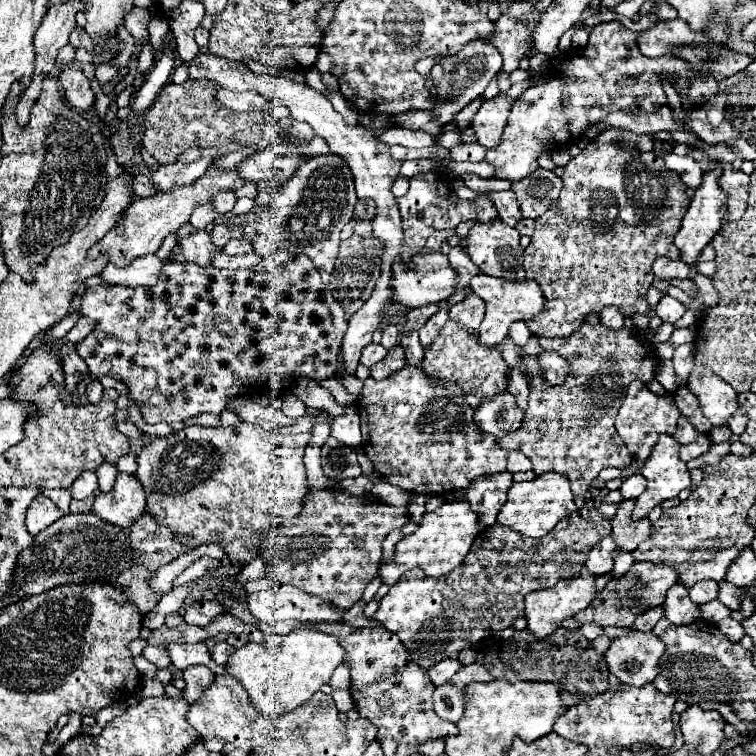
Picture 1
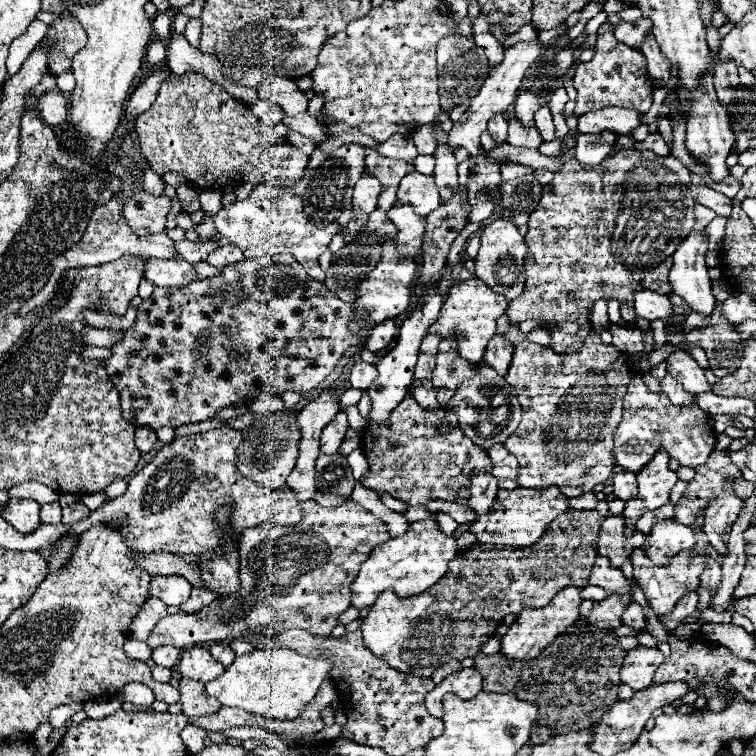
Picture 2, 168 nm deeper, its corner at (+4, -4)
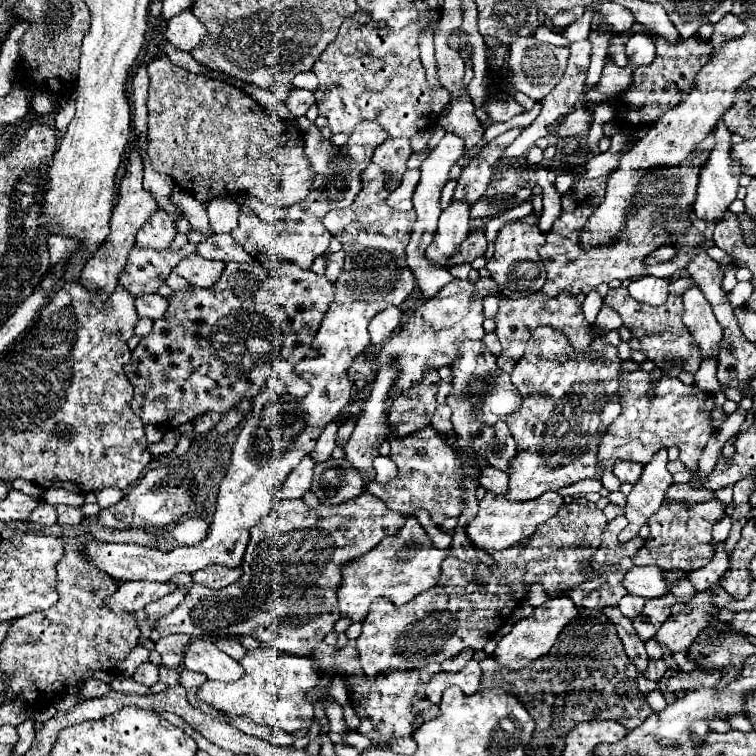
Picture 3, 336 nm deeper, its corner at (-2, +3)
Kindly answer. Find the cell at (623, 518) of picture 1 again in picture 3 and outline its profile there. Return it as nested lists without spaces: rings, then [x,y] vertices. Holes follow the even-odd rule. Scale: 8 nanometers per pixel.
[[[625,515],[615,517],[611,523],[607,523],[603,535],[601,535],[601,545],[597,551],[591,555],[591,563],[619,563],[623,557],[633,557],[644,545],[645,541],[630,540],[627,543],[619,543],[617,535],[621,529],[627,525]]]

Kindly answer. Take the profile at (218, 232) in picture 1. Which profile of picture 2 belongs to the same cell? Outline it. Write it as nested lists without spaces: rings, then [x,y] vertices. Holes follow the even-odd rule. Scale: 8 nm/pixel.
[[[181,240],[177,242],[177,252],[181,254],[183,260],[197,264],[201,260],[207,260],[207,256],[219,248],[217,240],[201,240],[201,242],[189,242],[189,240]]]

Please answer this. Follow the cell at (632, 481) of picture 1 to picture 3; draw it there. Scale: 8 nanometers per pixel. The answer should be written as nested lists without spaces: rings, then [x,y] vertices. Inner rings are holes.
[[[615,461],[615,467],[613,467],[613,473],[619,477],[621,483],[635,483],[641,471],[643,471],[643,465],[633,461]]]

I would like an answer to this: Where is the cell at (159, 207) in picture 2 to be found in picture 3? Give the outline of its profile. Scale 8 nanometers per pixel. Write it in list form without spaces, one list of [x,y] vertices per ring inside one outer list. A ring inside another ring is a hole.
[[[161,211],[155,217],[151,217],[151,221],[147,221],[147,225],[143,225],[143,229],[137,233],[137,247],[163,251],[171,245],[175,235],[177,231],[173,219]]]

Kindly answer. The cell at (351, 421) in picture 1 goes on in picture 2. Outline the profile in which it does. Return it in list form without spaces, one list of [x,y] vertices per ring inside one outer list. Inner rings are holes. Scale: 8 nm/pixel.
[[[339,412],[323,430],[321,434],[321,452],[325,454],[335,454],[339,452],[339,446],[341,442],[345,440],[345,434],[349,430],[349,422],[347,422],[347,416],[345,412]]]

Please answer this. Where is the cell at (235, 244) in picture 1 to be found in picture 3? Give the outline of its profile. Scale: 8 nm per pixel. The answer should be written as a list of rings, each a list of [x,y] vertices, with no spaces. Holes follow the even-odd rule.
[[[227,233],[223,235],[211,235],[209,239],[201,241],[197,245],[197,255],[203,259],[217,259],[217,261],[241,261],[251,263],[253,257]]]

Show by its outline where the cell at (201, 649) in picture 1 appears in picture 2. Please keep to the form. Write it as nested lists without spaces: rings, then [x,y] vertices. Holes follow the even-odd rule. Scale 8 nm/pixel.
[[[193,646],[189,650],[183,650],[177,668],[179,668],[181,676],[201,680],[201,682],[209,682],[209,680],[217,678],[225,670],[223,664],[217,662],[209,654],[209,650],[203,648],[203,646]]]

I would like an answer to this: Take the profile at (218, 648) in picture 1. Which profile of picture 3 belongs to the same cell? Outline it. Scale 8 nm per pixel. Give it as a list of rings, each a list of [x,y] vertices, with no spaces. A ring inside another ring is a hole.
[[[219,638],[215,644],[221,651],[229,653],[229,656],[233,657],[233,659],[237,659],[237,661],[239,661],[239,659],[245,655],[245,651],[247,651],[237,639],[233,638]]]

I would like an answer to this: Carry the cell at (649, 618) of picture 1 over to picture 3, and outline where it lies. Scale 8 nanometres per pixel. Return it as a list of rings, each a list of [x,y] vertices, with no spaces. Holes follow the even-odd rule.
[[[625,595],[625,597],[617,603],[619,611],[621,611],[625,617],[629,617],[629,619],[635,619],[637,613],[643,609],[643,605],[645,605],[645,599],[643,599],[643,597],[635,597],[635,595]]]

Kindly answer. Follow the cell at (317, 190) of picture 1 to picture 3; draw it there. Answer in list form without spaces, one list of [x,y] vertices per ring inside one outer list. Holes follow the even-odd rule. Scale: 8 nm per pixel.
[[[361,121],[355,127],[353,135],[349,137],[349,143],[343,147],[335,147],[327,139],[321,137],[319,127],[311,125],[309,131],[305,133],[305,153],[317,171],[311,193],[303,201],[289,207],[287,219],[279,221],[279,223],[261,221],[255,213],[249,213],[245,209],[239,217],[239,227],[231,235],[259,263],[291,261],[301,269],[309,269],[311,263],[315,261],[315,257],[319,257],[327,251],[329,241],[331,241],[331,233],[327,233],[327,229],[323,225],[323,217],[333,209],[347,207],[353,203],[353,199],[357,197],[357,193],[361,189],[361,179],[359,179],[361,171],[367,167],[367,163],[371,163],[373,151],[387,139],[389,139],[389,135],[381,129],[381,125],[377,121]]]

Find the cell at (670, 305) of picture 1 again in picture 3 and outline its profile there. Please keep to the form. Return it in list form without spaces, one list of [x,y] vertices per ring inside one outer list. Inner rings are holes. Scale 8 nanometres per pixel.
[[[643,277],[639,281],[629,283],[629,293],[639,303],[647,305],[663,305],[669,297],[669,281],[659,277]]]

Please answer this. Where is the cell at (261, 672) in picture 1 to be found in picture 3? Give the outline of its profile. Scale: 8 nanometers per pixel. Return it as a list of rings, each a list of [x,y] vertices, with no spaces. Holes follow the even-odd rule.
[[[263,645],[247,651],[239,663],[245,667],[245,677],[235,683],[205,681],[197,689],[197,701],[213,707],[217,713],[231,717],[249,717],[259,725],[283,729],[285,733],[295,733],[311,725],[313,707],[307,703],[307,693],[315,689],[319,675],[313,671],[309,657],[295,657]]]

